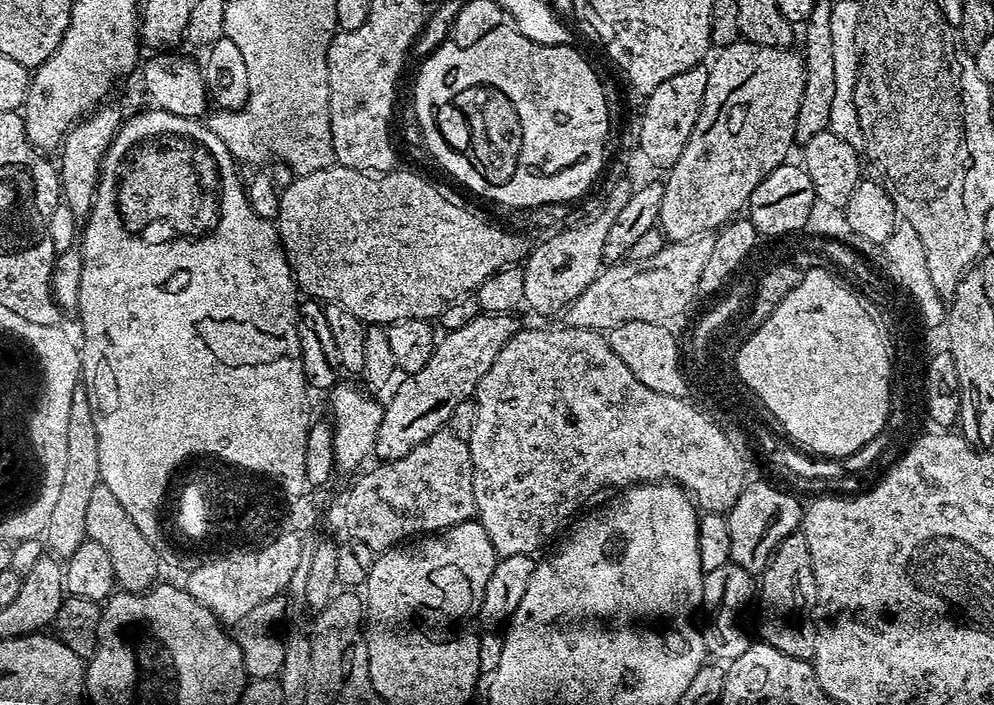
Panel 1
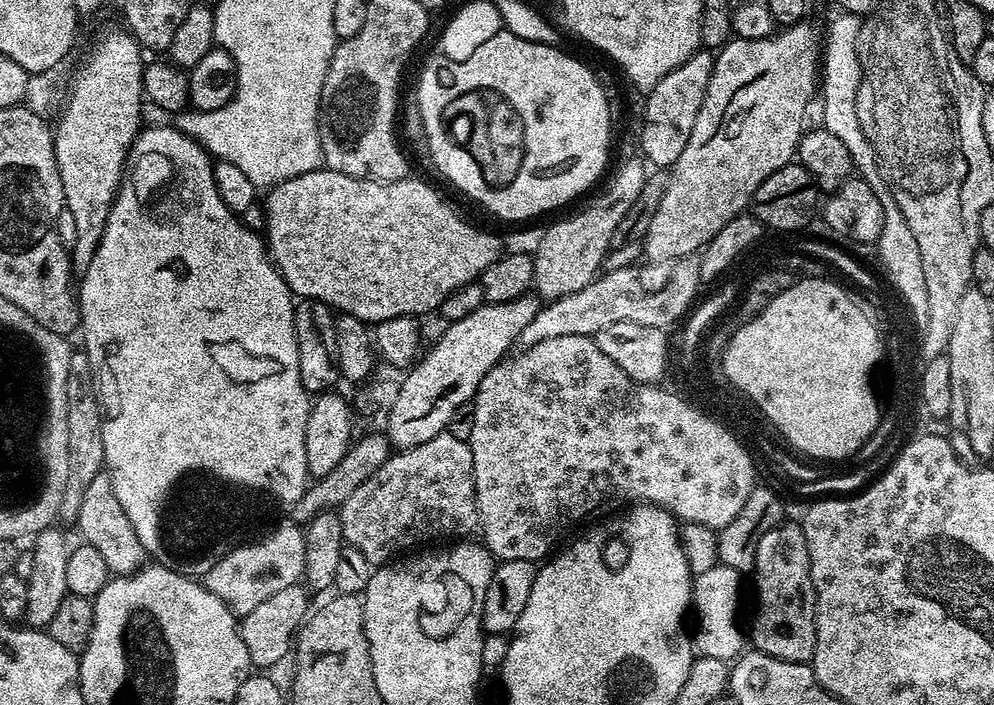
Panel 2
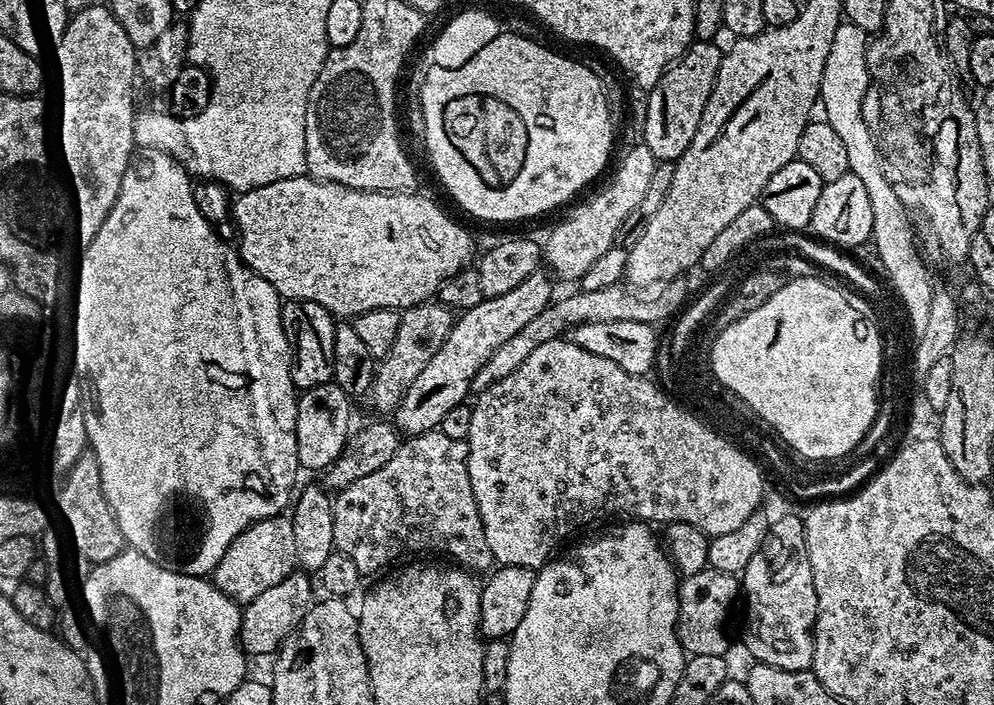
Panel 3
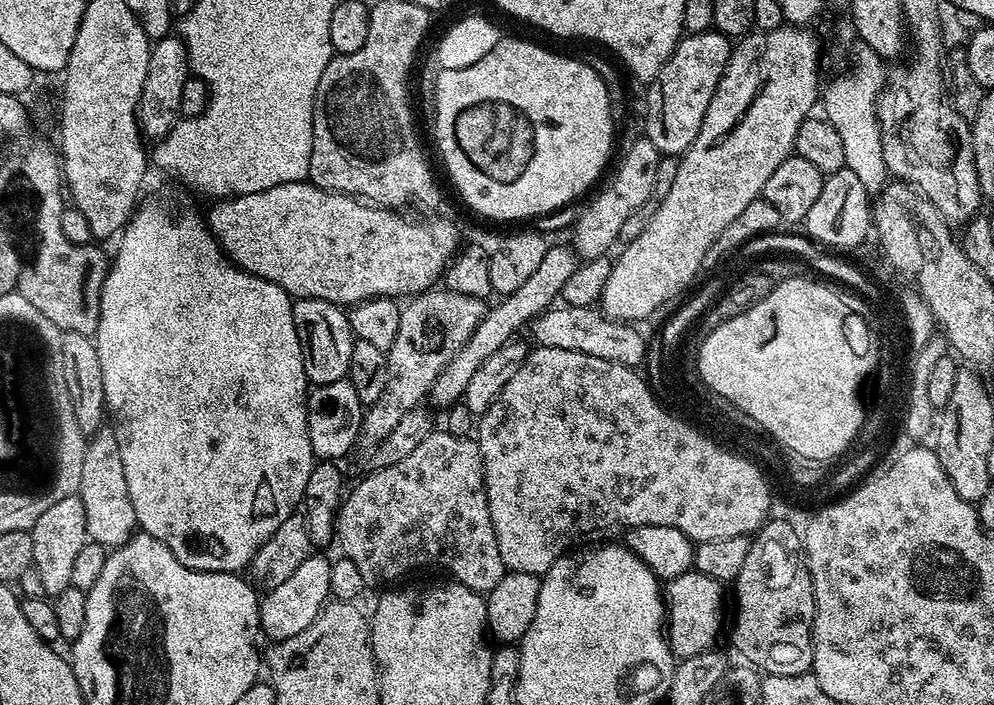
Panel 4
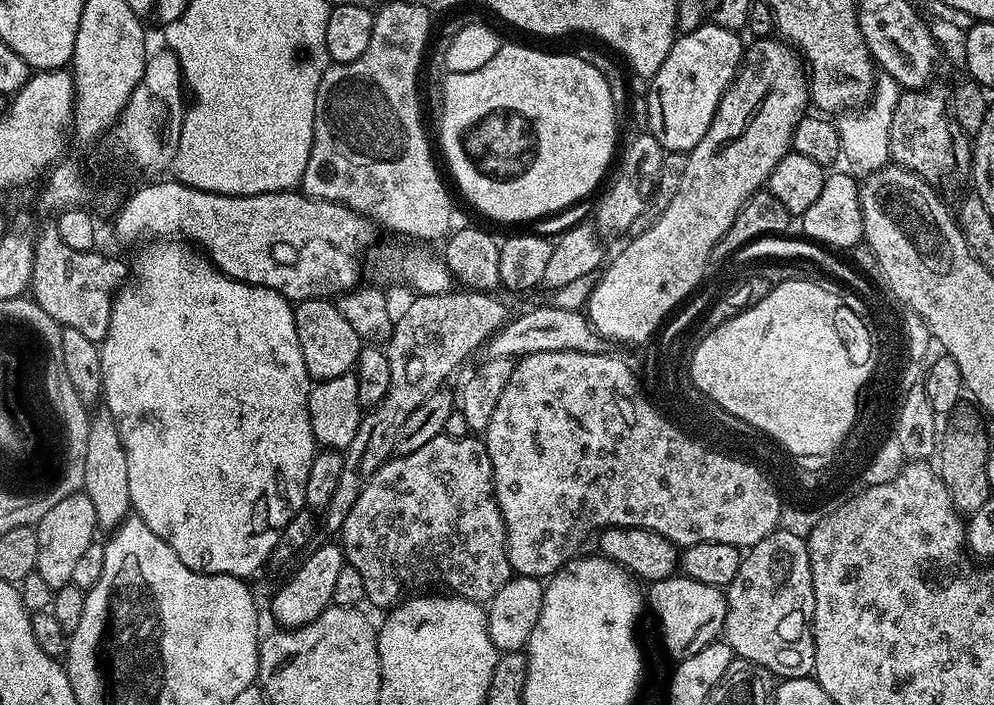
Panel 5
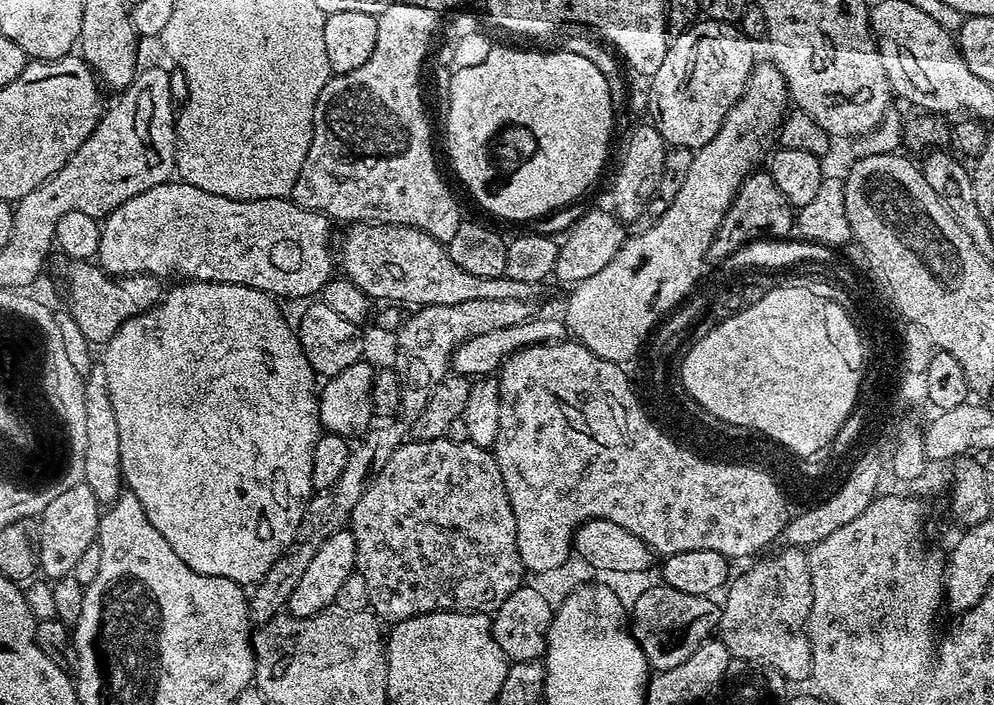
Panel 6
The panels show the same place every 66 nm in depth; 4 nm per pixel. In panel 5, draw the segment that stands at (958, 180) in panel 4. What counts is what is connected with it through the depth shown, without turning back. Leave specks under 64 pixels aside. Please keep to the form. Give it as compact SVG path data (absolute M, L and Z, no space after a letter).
M908 90L903 93L894 110L894 122L890 122L890 160L893 165L910 170L933 186L940 186L959 168L967 169L970 164L970 136L952 119L949 109L928 90Z

